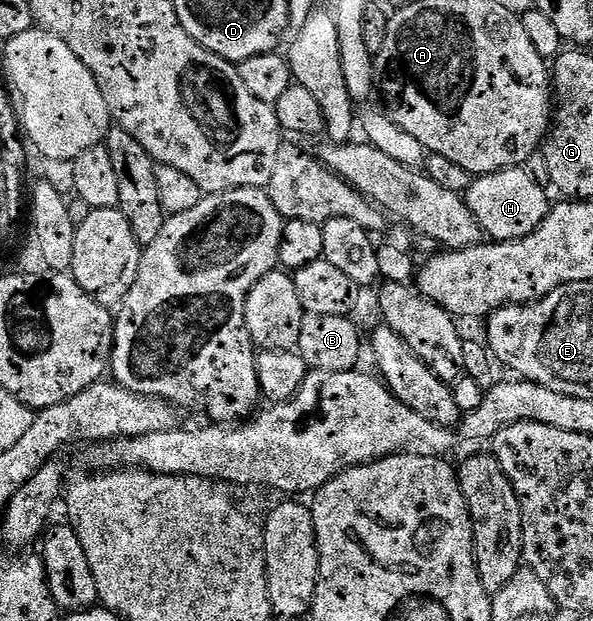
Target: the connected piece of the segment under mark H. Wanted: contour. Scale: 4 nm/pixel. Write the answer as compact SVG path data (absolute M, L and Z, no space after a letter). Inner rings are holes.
M520 166L476 176L464 192L463 198L482 232L498 243L509 243L512 239L532 235L549 214L551 206L551 200L545 196L544 189Z

